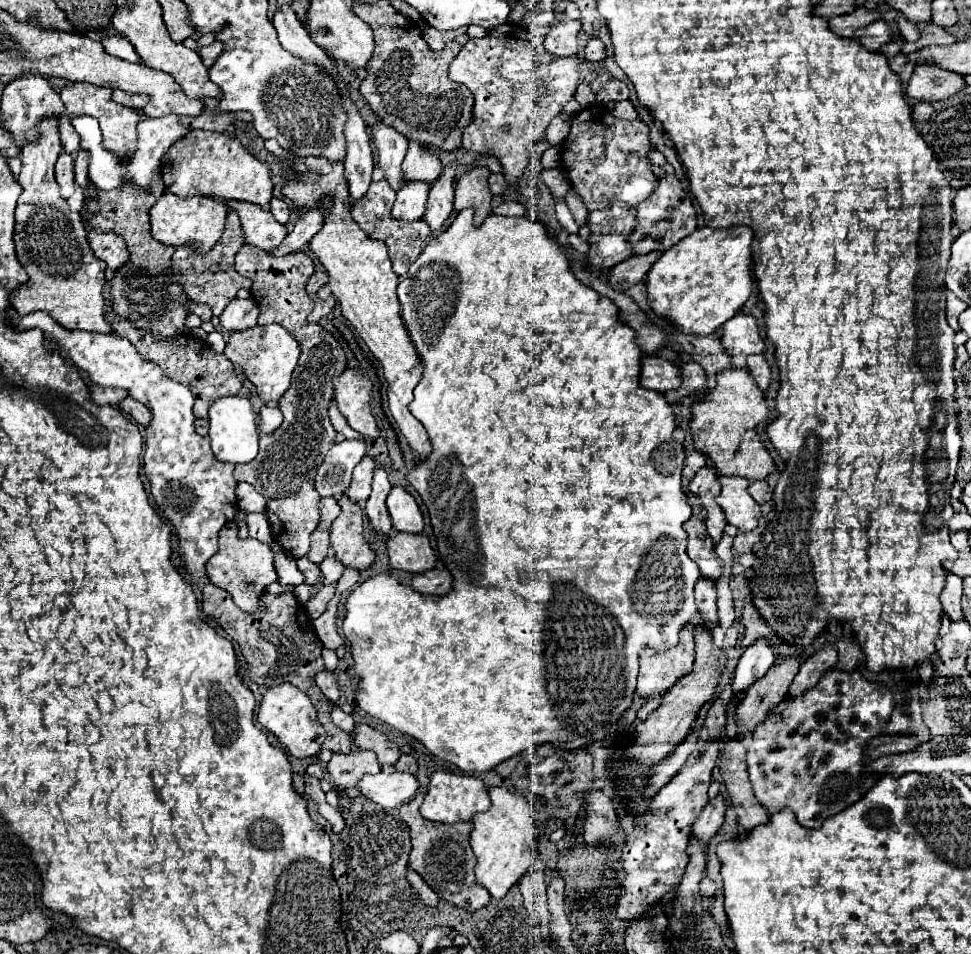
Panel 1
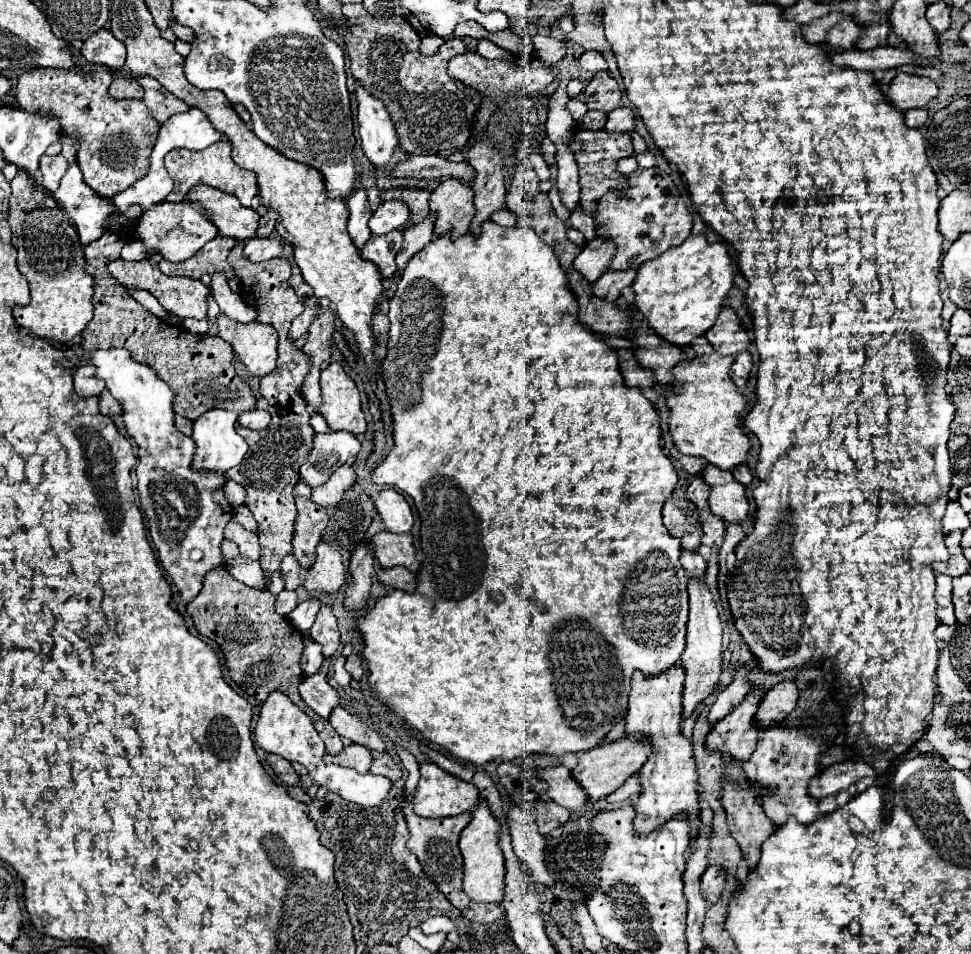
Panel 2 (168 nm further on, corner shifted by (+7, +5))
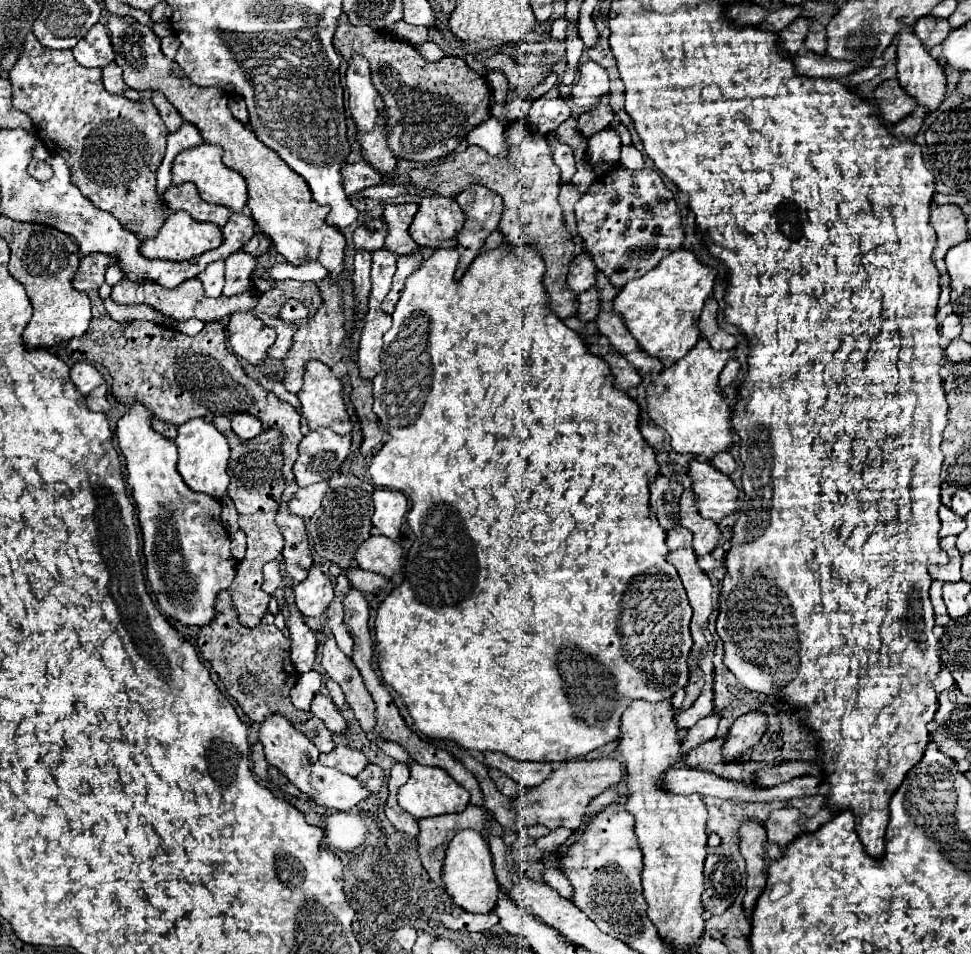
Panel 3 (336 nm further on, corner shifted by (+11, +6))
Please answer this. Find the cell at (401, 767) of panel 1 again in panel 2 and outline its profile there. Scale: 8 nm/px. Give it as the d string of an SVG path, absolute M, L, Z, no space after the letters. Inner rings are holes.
M390 753L376 755L376 759L372 761L372 767L370 767L370 773L390 777L390 781L398 781L402 777L402 769L400 769L400 765L394 761L394 757Z

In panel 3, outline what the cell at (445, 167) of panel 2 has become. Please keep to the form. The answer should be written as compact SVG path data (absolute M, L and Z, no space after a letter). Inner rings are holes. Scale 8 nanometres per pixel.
M356 162L356 164L346 164L346 168L342 170L342 184L344 184L344 192L352 196L354 192L364 190L368 186L384 184L384 180L366 162Z

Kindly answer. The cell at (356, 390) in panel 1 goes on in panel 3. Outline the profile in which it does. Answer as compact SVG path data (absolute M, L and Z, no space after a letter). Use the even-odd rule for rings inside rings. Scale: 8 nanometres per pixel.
M310 360L306 364L304 370L304 384L302 388L296 392L300 406L302 406L302 414L308 422L310 430L316 430L318 426L326 426L336 434L350 434L352 424L344 406L344 394L342 394L342 384L340 380L334 376L334 372L320 360Z

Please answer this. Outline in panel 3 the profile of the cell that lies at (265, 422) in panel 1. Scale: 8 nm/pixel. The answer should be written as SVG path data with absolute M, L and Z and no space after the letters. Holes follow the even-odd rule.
M234 414L232 416L232 430L234 430L234 434L240 438L240 440L252 440L252 438L256 438L264 428L262 428L262 422L256 418L256 416L252 416L252 414Z

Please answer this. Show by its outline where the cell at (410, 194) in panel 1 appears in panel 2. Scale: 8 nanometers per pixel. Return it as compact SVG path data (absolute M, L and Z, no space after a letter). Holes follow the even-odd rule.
M382 201L382 205L374 211L374 215L368 221L368 227L372 233L382 235L390 233L394 229L402 229L404 223L410 217L410 209L402 205L402 201Z

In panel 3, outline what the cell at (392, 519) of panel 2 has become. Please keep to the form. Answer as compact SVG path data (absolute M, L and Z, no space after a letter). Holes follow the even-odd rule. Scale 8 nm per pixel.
M374 490L374 514L372 524L388 538L398 540L404 516L408 512L408 498L396 490Z

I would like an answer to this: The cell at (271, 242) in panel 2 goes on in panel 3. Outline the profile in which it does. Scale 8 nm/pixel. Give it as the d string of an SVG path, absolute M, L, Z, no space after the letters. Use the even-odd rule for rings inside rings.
M234 252L228 260L226 260L226 284L224 284L224 296L234 296L234 294L242 294L246 290L252 288L252 280L250 274L256 266L256 258L246 254L246 252Z

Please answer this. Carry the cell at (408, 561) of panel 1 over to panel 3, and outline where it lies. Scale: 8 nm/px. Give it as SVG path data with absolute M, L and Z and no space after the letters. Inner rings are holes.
M370 536L356 550L358 568L392 578L402 570L402 548L386 536Z

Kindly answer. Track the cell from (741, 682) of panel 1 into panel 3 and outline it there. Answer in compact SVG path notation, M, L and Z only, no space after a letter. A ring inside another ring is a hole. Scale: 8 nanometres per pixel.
M714 712L712 716L706 716L702 720L698 720L688 732L686 736L680 740L680 754L686 756L690 750L694 750L696 746L708 742L708 740L714 740L716 736L716 730L718 730L718 720L720 716Z

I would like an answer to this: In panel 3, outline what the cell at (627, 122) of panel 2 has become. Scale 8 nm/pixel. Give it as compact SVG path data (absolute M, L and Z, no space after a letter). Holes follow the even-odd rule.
M606 128L598 134L594 134L588 140L588 152L586 152L586 162L590 166L596 164L618 164L618 156L620 156L620 136Z

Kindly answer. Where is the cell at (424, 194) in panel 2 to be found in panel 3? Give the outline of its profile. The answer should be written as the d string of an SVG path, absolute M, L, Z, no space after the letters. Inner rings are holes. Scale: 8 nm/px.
M414 202L386 206L384 220L388 226L388 234L386 234L384 248L390 248L390 252L396 252L398 256L406 256L406 254L414 252L414 248L418 248L414 244L414 240L410 240L410 234L408 234L408 226L410 226L416 210L418 210L418 204L414 204Z

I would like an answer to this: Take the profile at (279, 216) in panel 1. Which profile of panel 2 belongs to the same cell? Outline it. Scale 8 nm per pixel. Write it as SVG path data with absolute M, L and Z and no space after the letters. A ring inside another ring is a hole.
M270 209L262 219L260 219L260 227L258 227L258 237L268 237L274 231L274 223L276 223L276 215L274 209Z

